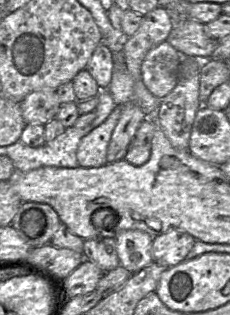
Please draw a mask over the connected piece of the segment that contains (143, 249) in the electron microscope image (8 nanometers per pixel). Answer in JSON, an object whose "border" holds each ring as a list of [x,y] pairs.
{"border":[[[124,230],[116,237],[120,265],[131,274],[137,273],[153,261],[153,237],[141,230]]]}

